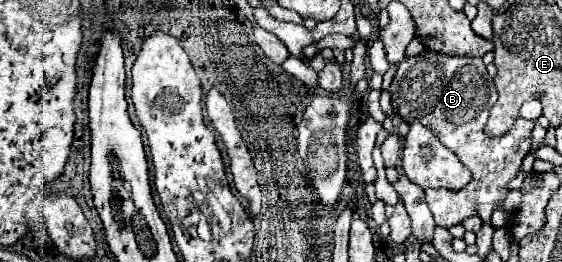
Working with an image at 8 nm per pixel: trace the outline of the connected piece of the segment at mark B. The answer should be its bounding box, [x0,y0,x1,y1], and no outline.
[391,52,531,228]

